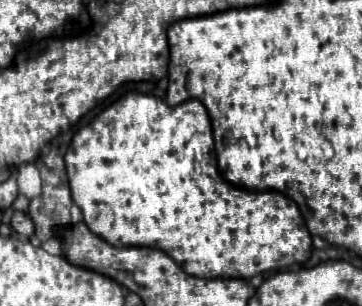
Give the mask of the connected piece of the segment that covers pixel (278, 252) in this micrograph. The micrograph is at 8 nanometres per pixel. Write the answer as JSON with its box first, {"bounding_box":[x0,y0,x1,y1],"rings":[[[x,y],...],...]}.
{"bounding_box":[65,92,311,278],"rings":[[[129,92],[123,98],[119,98],[115,104],[105,108],[103,112],[97,114],[97,118],[91,122],[91,126],[81,128],[73,140],[71,146],[65,154],[65,166],[67,166],[67,176],[69,176],[69,186],[71,186],[71,198],[73,202],[81,208],[83,212],[83,222],[89,226],[89,230],[109,244],[121,248],[121,246],[149,246],[149,248],[159,248],[167,252],[177,264],[183,266],[183,270],[191,276],[199,278],[251,278],[255,274],[271,272],[271,270],[283,270],[289,268],[291,264],[301,264],[309,258],[311,254],[311,234],[305,228],[301,214],[297,210],[297,204],[283,196],[281,192],[245,192],[245,190],[235,190],[233,186],[225,184],[225,180],[217,172],[217,162],[215,162],[215,146],[213,146],[213,132],[211,132],[211,120],[205,110],[205,106],[199,100],[187,100],[175,108],[167,106],[161,98],[147,96],[147,94],[137,94]]]}

